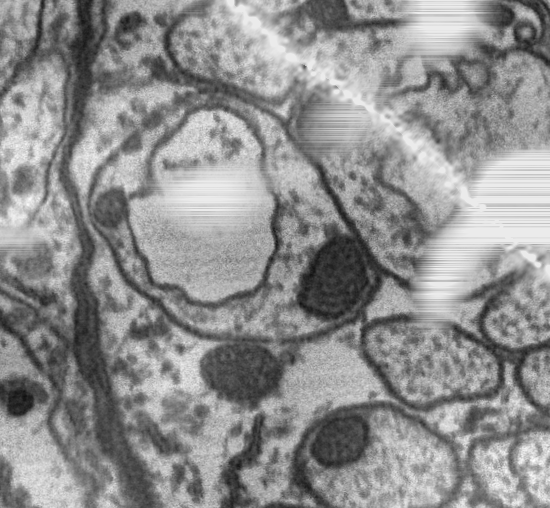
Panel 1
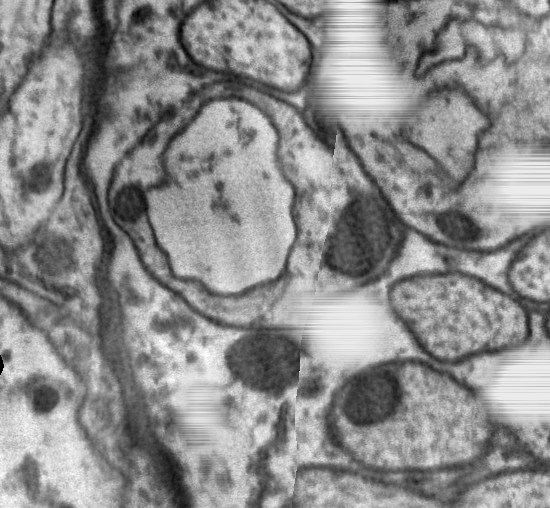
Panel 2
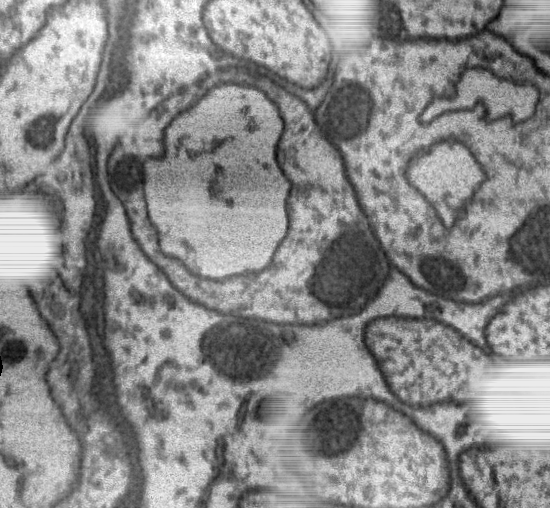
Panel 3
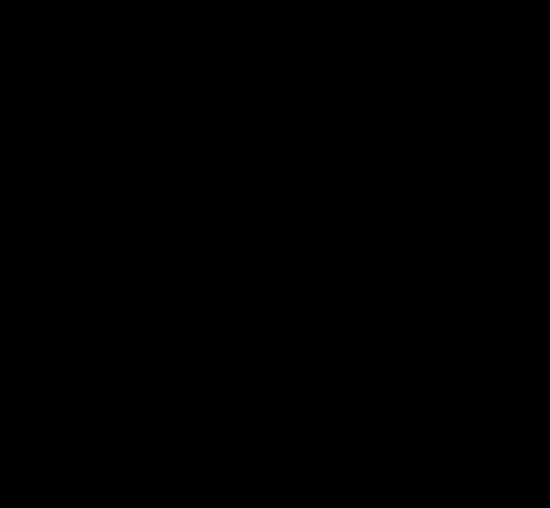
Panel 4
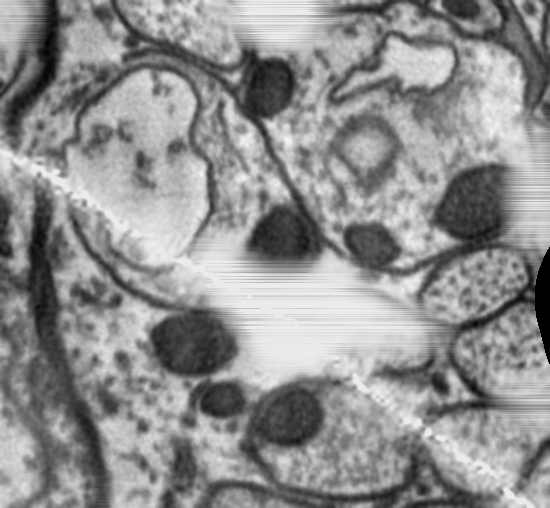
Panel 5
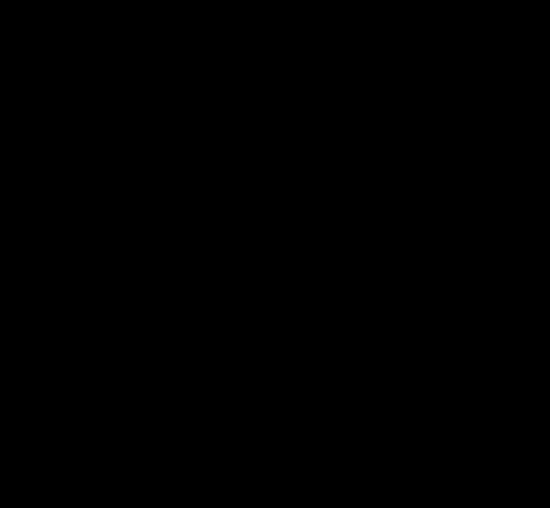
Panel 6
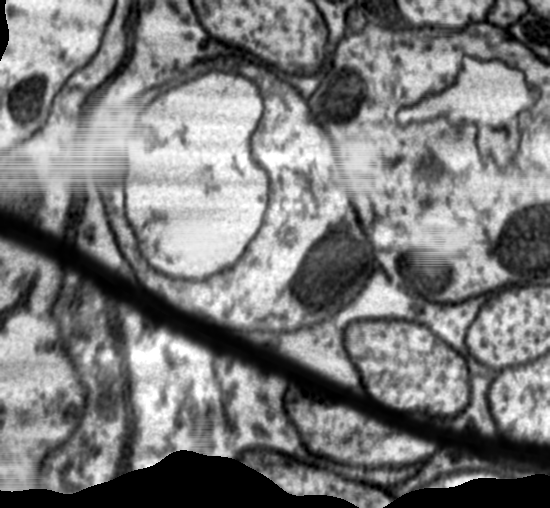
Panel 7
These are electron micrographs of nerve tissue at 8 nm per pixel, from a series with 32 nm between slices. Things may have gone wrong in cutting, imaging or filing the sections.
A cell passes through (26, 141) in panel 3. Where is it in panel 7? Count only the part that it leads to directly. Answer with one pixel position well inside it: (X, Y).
(31, 43)

